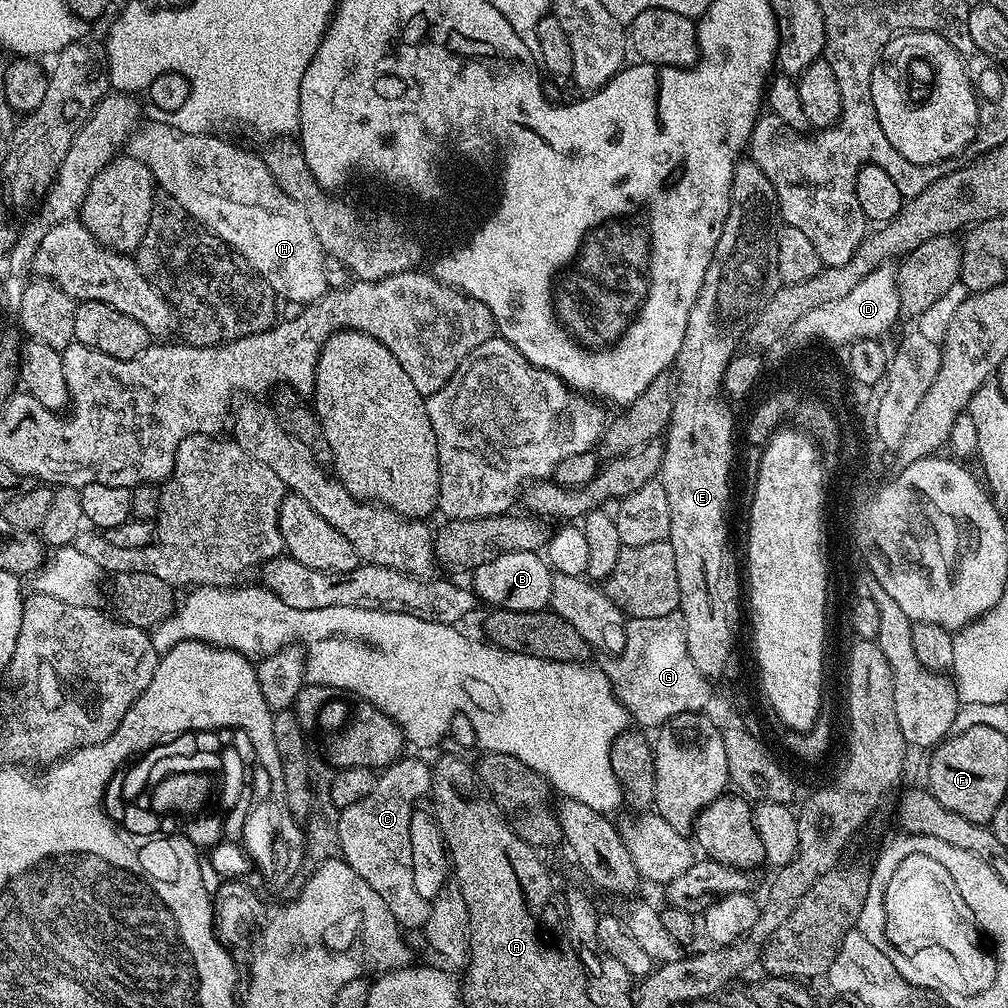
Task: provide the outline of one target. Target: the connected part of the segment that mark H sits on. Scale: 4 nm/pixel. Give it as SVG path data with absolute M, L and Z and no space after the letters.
M145 123L130 141L131 155L152 171L153 181L164 187L179 204L203 224L219 240L225 240L238 255L245 256L250 266L275 290L277 297L300 302L305 306L321 300L329 291L324 269L325 253L316 240L310 226L310 218L294 198L290 198L278 186L272 169L260 156L219 140L216 134L190 134L179 126Z

